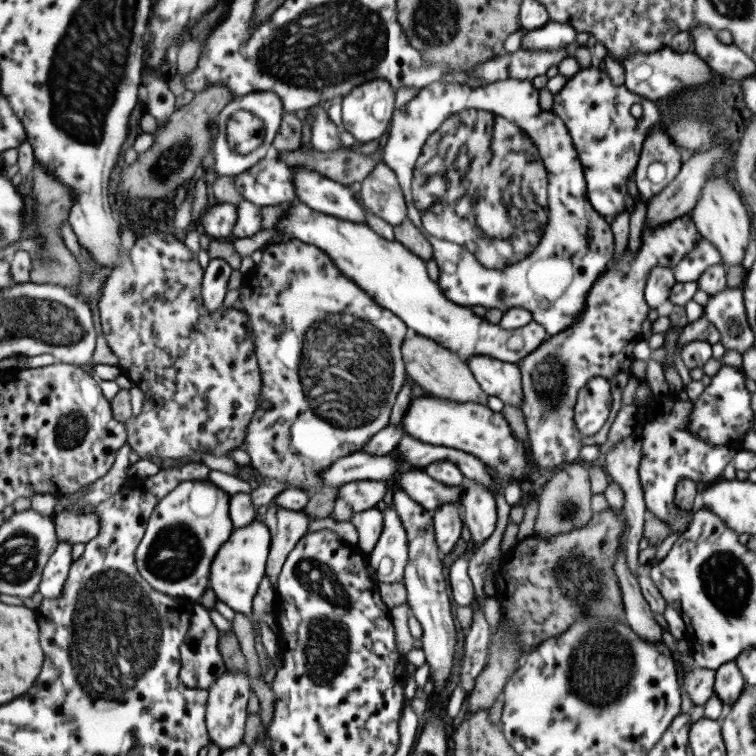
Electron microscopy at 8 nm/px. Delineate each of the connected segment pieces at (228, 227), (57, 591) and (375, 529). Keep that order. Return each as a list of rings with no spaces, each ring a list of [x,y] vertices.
[[[213,202],[210,208],[198,219],[201,232],[211,239],[225,240],[231,238],[238,217],[238,208],[232,203]]]
[[[58,541],[58,546],[50,560],[45,564],[39,591],[44,599],[55,599],[62,594],[62,589],[69,575],[72,560],[72,544],[68,541]]]
[[[377,506],[351,516],[351,523],[356,527],[359,534],[357,542],[360,549],[366,553],[372,553],[381,535],[383,527],[382,507]]]

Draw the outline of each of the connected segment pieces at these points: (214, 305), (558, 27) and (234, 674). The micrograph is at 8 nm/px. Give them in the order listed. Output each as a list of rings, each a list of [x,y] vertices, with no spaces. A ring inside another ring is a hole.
[[[222,258],[210,259],[208,266],[204,269],[201,293],[204,304],[210,312],[222,307],[232,271],[230,264]]]
[[[548,21],[542,28],[528,31],[521,41],[526,50],[560,50],[576,40],[577,30],[568,23]]]
[[[246,668],[246,671],[227,669],[222,676],[214,680],[207,692],[209,696],[205,710],[205,721],[211,740],[222,751],[242,743],[245,733],[245,722],[248,718],[246,707],[252,694],[248,668]]]

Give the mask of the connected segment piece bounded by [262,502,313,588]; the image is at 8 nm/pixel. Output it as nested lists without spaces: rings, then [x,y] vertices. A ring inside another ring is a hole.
[[[270,503],[263,523],[268,526],[270,539],[270,554],[265,566],[265,576],[277,586],[281,568],[286,558],[294,550],[295,544],[308,532],[308,526],[313,518],[304,510],[286,510],[277,504]]]

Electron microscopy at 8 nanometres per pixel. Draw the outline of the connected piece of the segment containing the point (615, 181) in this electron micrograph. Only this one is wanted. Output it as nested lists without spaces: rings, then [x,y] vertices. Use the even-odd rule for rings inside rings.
[[[594,65],[581,69],[580,72],[574,74],[572,78],[567,80],[562,90],[557,92],[553,97],[551,111],[564,121],[572,137],[574,146],[576,146],[576,152],[580,154],[579,158],[582,168],[584,168],[587,195],[590,204],[593,206],[594,211],[598,212],[598,215],[602,216],[611,225],[614,219],[616,219],[616,215],[620,211],[624,212],[626,209],[628,180],[633,178],[646,137],[649,135],[649,132],[662,130],[663,128],[661,111],[656,106],[655,101],[630,92],[626,84],[620,86],[612,84],[612,80],[608,78],[605,70],[600,70],[600,68]],[[634,104],[642,106],[642,115],[640,118],[635,118],[630,111],[630,108]]]

